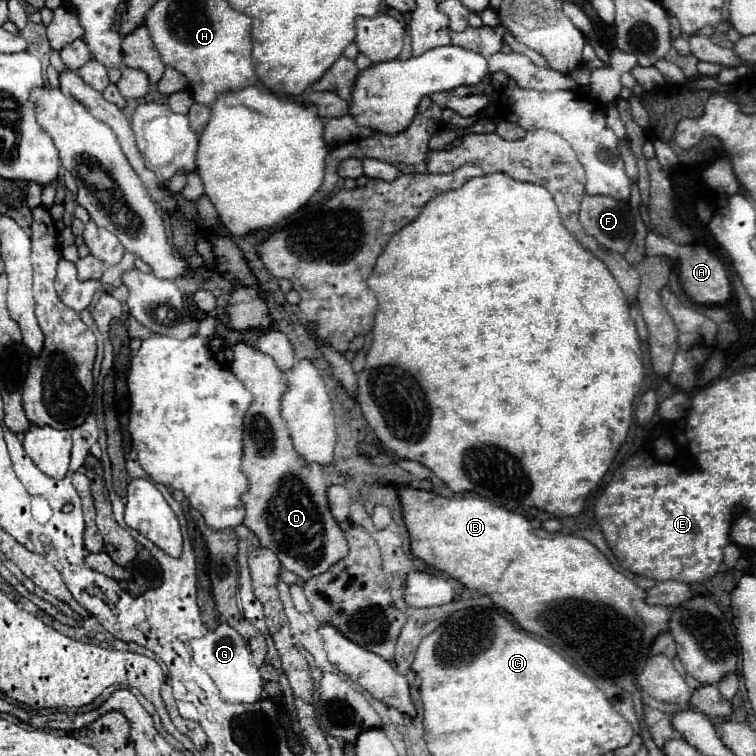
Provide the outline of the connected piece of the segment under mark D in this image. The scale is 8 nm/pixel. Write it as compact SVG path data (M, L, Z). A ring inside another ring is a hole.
M236 343L232 349L234 359L230 369L254 395L254 403L244 419L242 471L250 479L250 489L242 495L246 505L244 525L258 535L262 547L276 553L284 569L308 581L348 553L344 533L328 509L324 467L306 463L294 451L286 421L280 417L280 397L286 383L274 359L246 343Z

